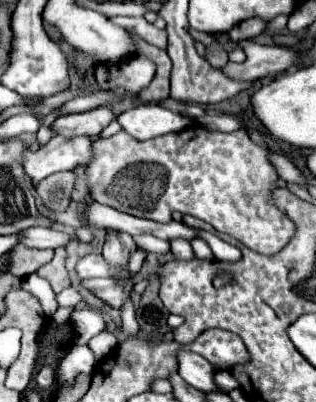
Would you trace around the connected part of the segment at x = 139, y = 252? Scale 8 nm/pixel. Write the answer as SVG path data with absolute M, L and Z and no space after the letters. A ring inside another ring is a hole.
M136 248L132 254L130 254L130 272L138 272L138 270L142 267L142 262L144 262L144 258L146 258L146 250L144 248Z

